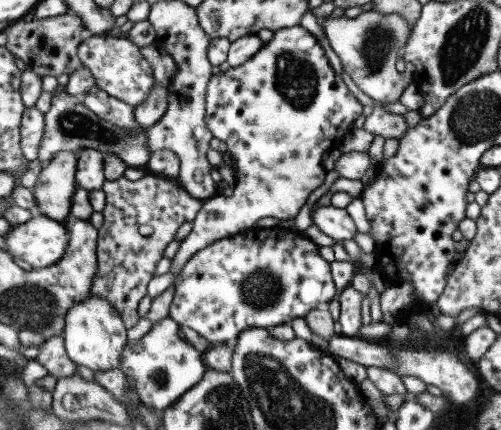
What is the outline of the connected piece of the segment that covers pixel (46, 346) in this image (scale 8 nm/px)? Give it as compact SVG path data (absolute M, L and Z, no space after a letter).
M62 333L43 341L39 347L39 354L34 360L55 379L78 375L77 366L67 358Z

